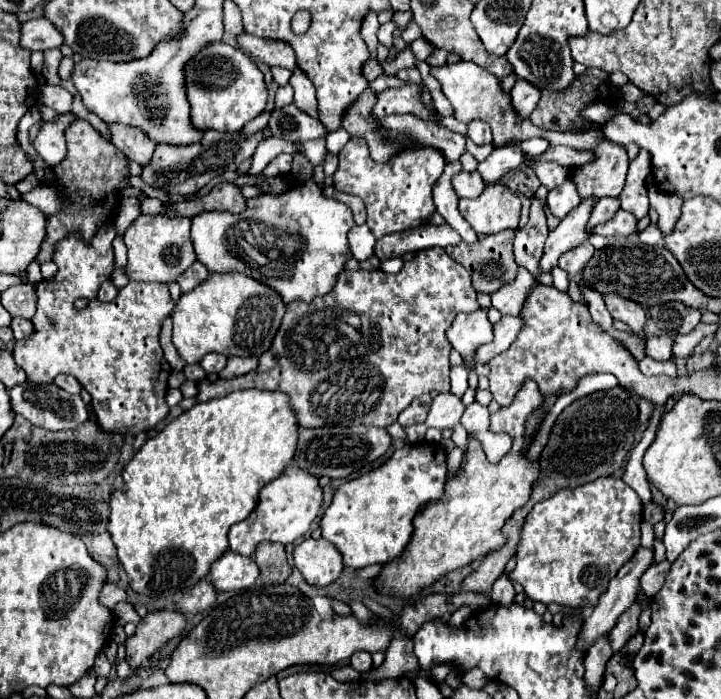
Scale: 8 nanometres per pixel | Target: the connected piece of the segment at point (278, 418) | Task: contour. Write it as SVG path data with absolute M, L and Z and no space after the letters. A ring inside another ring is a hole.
M242 389L222 399L196 403L150 437L126 465L122 473L126 485L114 491L110 499L108 531L118 549L118 559L132 579L132 589L148 597L160 589L160 597L168 597L182 591L190 581L202 581L210 573L210 565L228 551L230 527L254 509L260 487L274 481L294 459L298 431L288 395Z

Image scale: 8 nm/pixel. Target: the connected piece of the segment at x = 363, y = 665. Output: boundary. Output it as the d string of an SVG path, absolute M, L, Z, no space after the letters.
M358 651L358 653L354 653L354 655L350 657L350 665L352 665L358 673L366 673L366 671L372 669L372 657L370 657L370 653L366 653L366 651Z

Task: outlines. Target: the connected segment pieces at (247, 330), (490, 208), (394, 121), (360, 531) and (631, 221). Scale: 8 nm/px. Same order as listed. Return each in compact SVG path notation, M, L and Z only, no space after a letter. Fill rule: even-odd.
M212 273L206 283L182 293L172 311L172 341L186 363L200 363L206 353L260 357L274 341L284 315L282 297L242 273Z
M488 185L476 199L460 199L460 215L478 235L492 235L504 229L516 229L520 219L520 197L506 185Z
M366 89L346 111L344 115L344 127L346 131L356 137L364 137L368 141L368 147L370 147L370 157L376 161L376 163L384 163L386 159L394 157L398 151L406 149L406 147L436 147L444 153L446 161L458 161L460 155L464 153L464 143L466 143L466 137L460 135L460 133L454 133L446 127L438 127L436 123L432 121L422 121L414 115L388 115L388 117L382 117L382 119L374 119L370 115L370 107L376 103L376 91L370 91Z
M406 443L378 469L354 481L346 481L322 515L322 537L338 547L344 567L362 569L374 563L388 563L402 555L414 525L412 519L422 505L440 499L446 483L446 453L438 445Z
M618 209L616 215L610 221L596 225L594 233L604 235L604 237L612 237L612 235L628 237L628 235L634 235L634 233L638 233L636 231L636 217L626 213L626 211L622 211L622 209Z

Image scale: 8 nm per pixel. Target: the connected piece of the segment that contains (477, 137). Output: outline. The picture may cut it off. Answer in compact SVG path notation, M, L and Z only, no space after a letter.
M472 121L468 125L468 137L476 143L476 145L484 145L484 143L492 143L492 133L490 133L490 125L484 121Z

